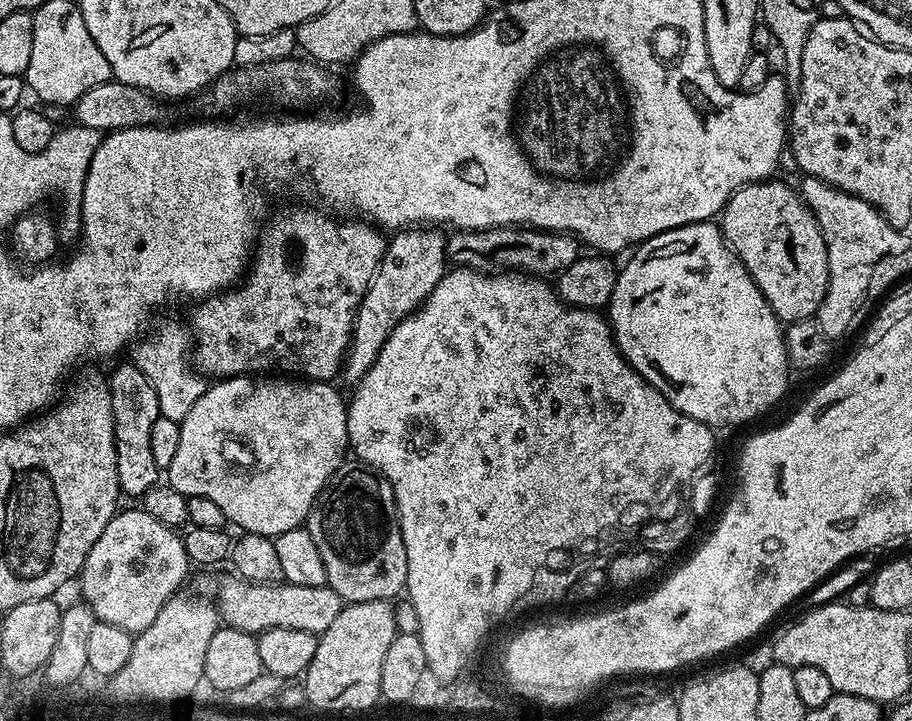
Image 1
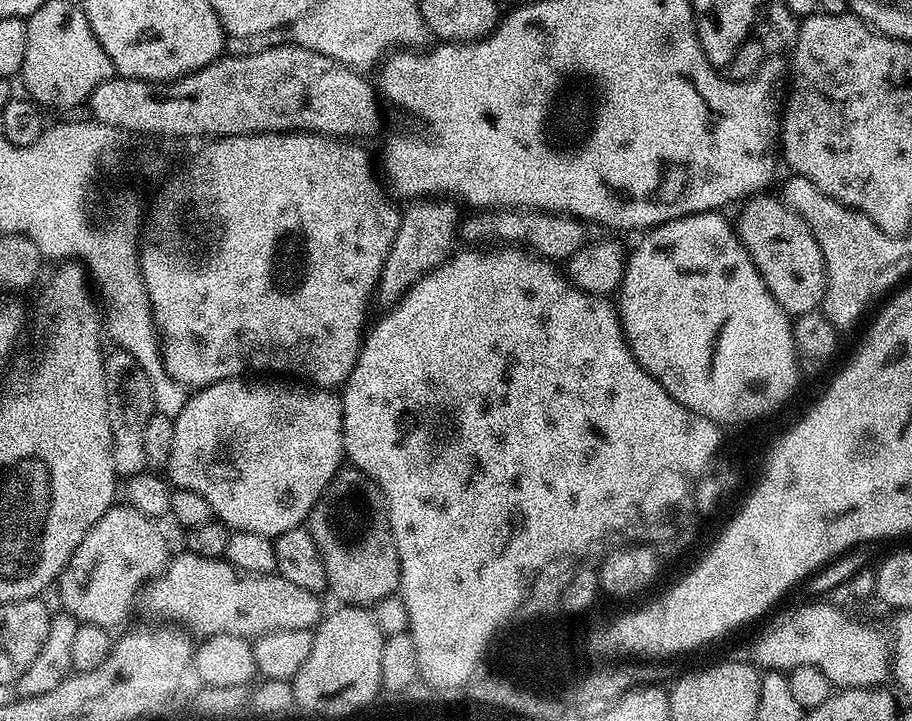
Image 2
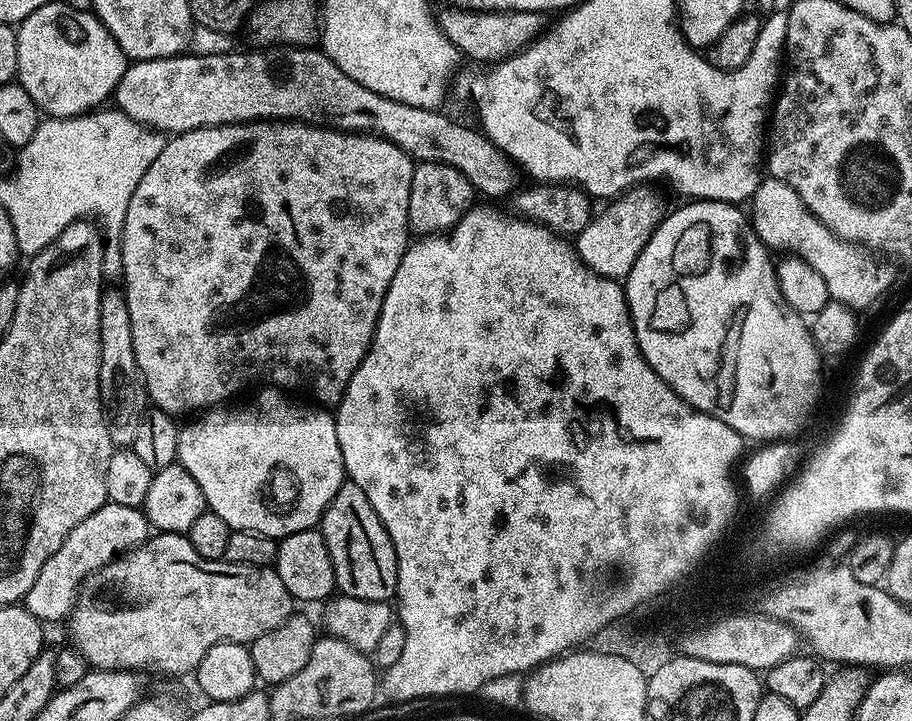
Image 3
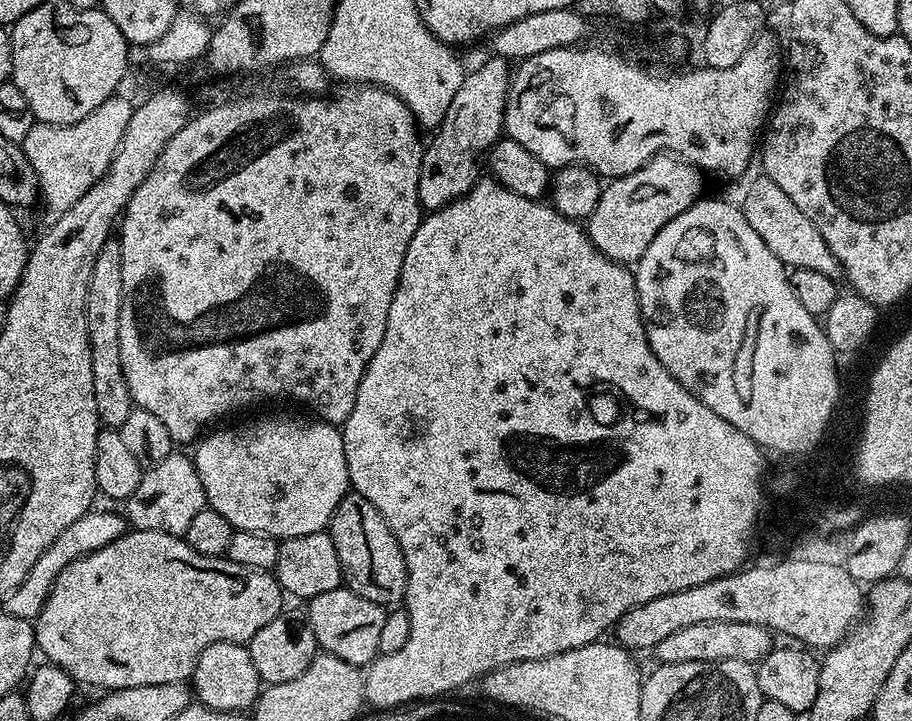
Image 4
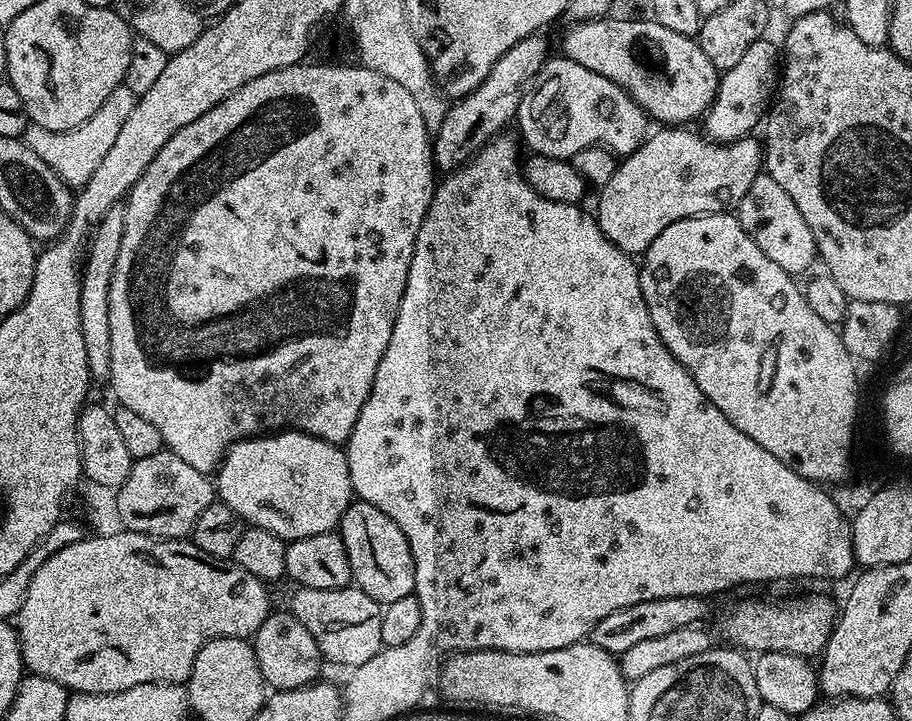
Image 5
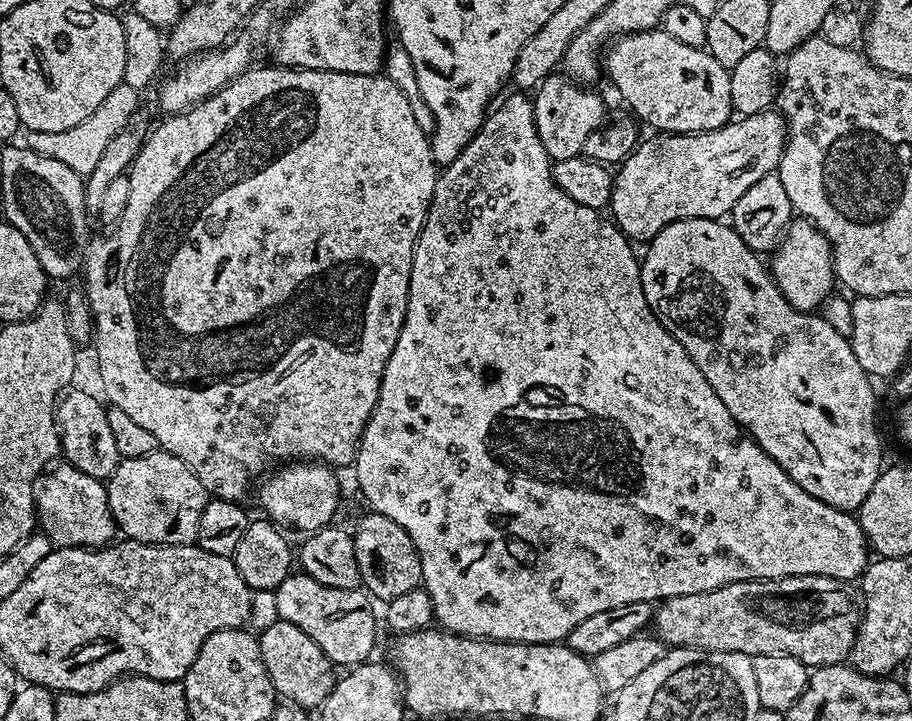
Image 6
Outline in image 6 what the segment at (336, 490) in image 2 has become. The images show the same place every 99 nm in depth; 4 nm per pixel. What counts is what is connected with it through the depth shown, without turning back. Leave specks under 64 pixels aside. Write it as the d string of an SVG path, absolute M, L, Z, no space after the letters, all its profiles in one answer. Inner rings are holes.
M371 510L365 513L354 527L354 552L358 554L361 585L380 602L393 600L398 594L407 594L409 590L421 587L422 562L410 534L406 534L394 518L386 518Z

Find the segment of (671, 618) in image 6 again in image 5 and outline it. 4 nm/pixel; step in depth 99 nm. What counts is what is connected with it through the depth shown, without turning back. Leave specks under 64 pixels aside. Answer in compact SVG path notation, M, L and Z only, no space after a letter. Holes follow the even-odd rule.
M816 592L789 600L744 600L724 616L725 641L748 654L785 652L816 658L823 653L837 615L837 601Z

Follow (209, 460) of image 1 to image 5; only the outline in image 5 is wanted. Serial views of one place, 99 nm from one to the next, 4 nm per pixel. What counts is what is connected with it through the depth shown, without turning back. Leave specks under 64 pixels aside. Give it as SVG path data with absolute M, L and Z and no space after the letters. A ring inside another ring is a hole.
M295 430L231 444L214 473L214 492L219 503L230 506L245 525L270 530L285 542L339 529L342 514L354 499L347 451Z

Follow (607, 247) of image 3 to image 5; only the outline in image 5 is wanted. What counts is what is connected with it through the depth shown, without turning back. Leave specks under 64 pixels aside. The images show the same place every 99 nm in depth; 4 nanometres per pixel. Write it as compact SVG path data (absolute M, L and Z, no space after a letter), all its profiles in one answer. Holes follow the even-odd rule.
M660 126L657 129L656 133L645 135L644 141L617 163L614 178L599 189L600 201L594 207L602 234L606 234L618 250L633 258L647 252L654 238L674 222L691 216L708 216L711 212L728 212L739 204L746 190L750 190L750 182L762 172L762 144L759 139L752 140L751 135L740 140L717 142L705 138L699 131L688 132L692 130L684 126Z

